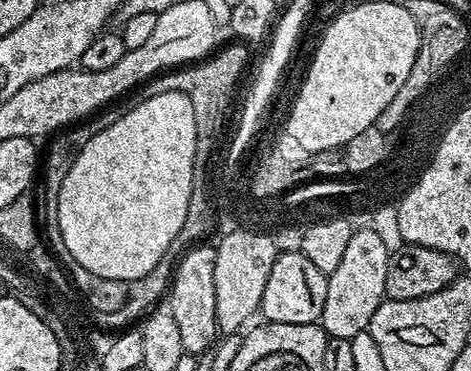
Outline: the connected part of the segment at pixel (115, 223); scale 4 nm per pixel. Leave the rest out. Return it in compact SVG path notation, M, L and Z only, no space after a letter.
M169 91L160 93L156 97L150 97L143 104L136 105L130 113L120 118L120 121L112 121L108 129L96 133L80 149L76 161L72 161L72 169L68 169L68 177L64 177L64 185L60 185L60 197L58 198L58 228L60 237L64 237L64 245L68 245L68 253L81 267L88 269L101 279L115 279L116 281L128 281L144 277L156 266L167 258L166 250L171 250L176 241L176 233L180 233L180 225L184 225L184 217L188 217L188 201L192 197L193 171L196 166L196 156L200 151L200 136L196 129L196 113L192 113L192 101L184 93Z

